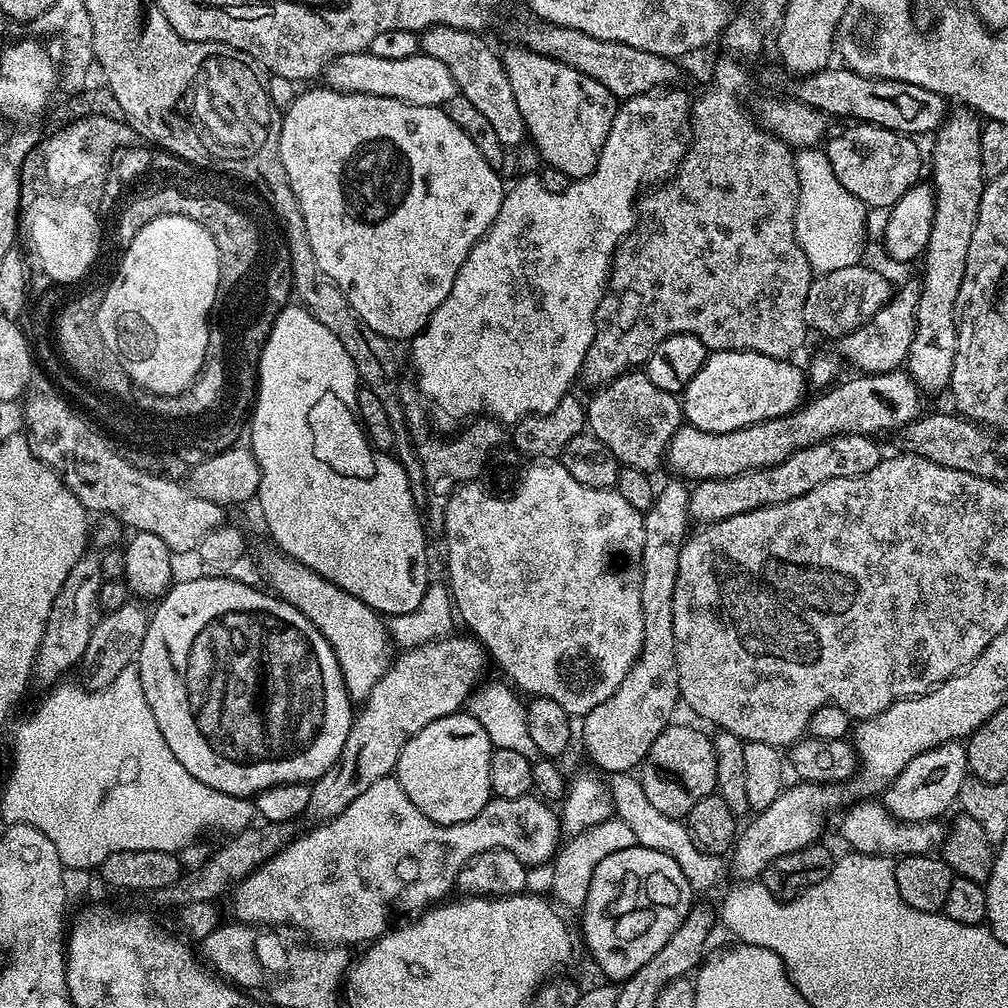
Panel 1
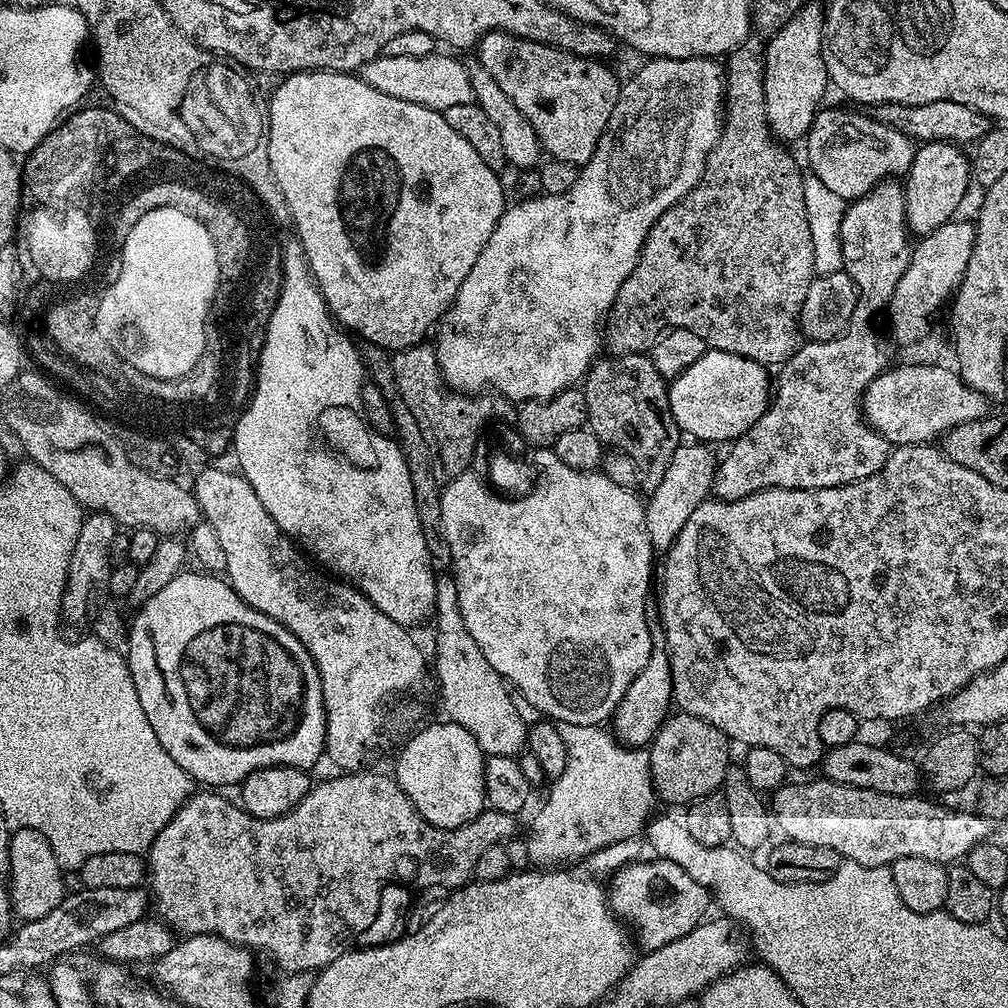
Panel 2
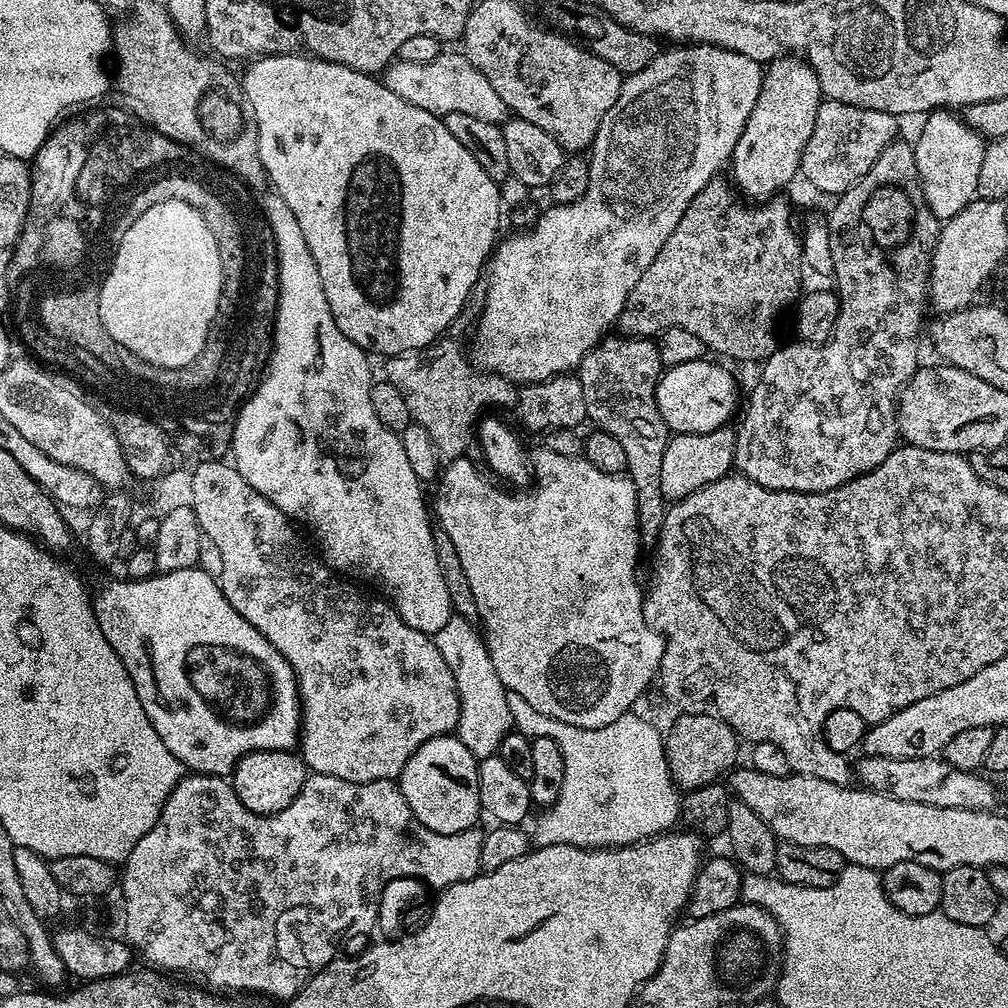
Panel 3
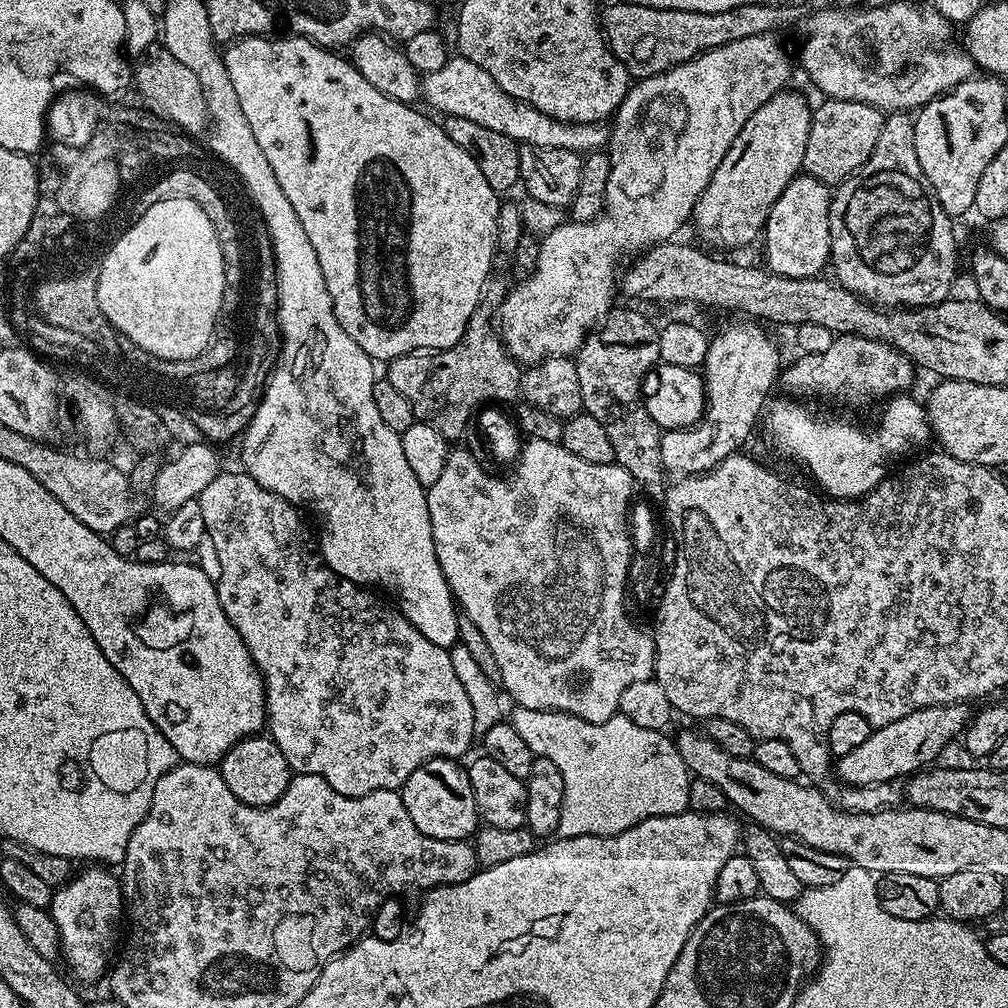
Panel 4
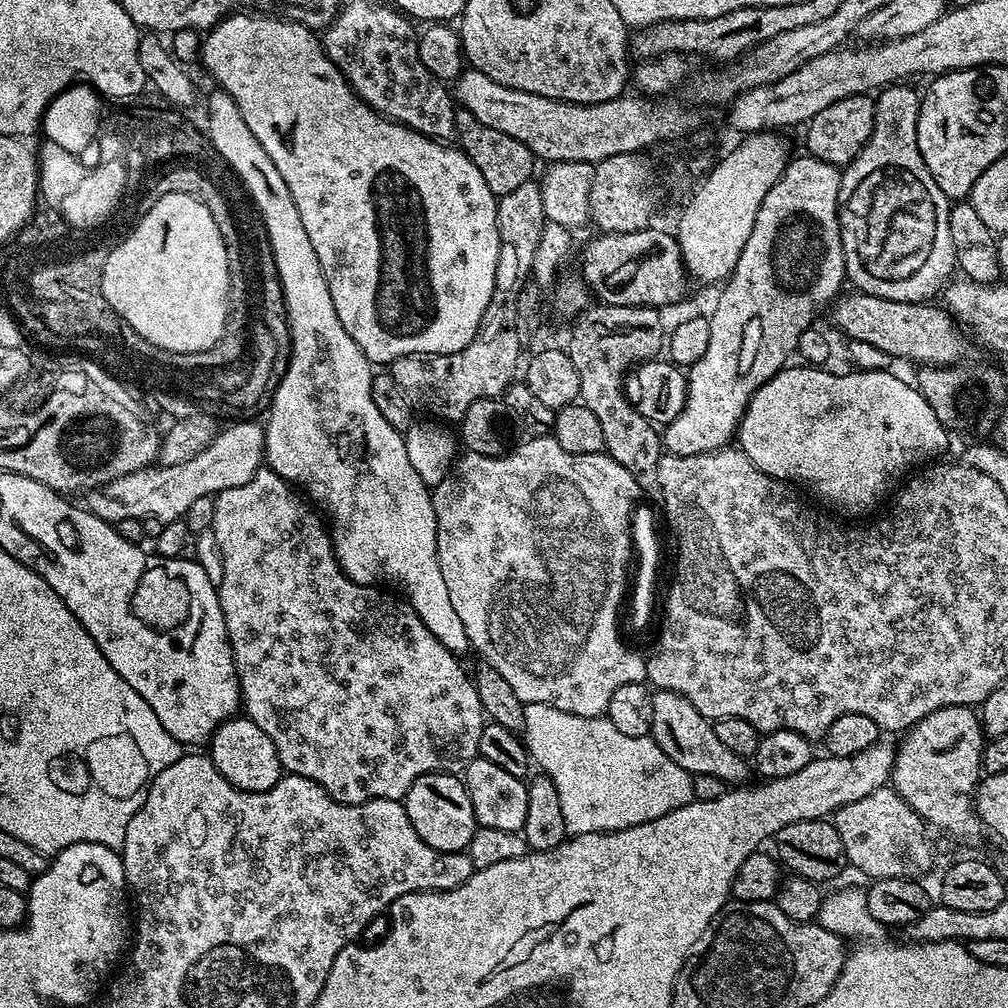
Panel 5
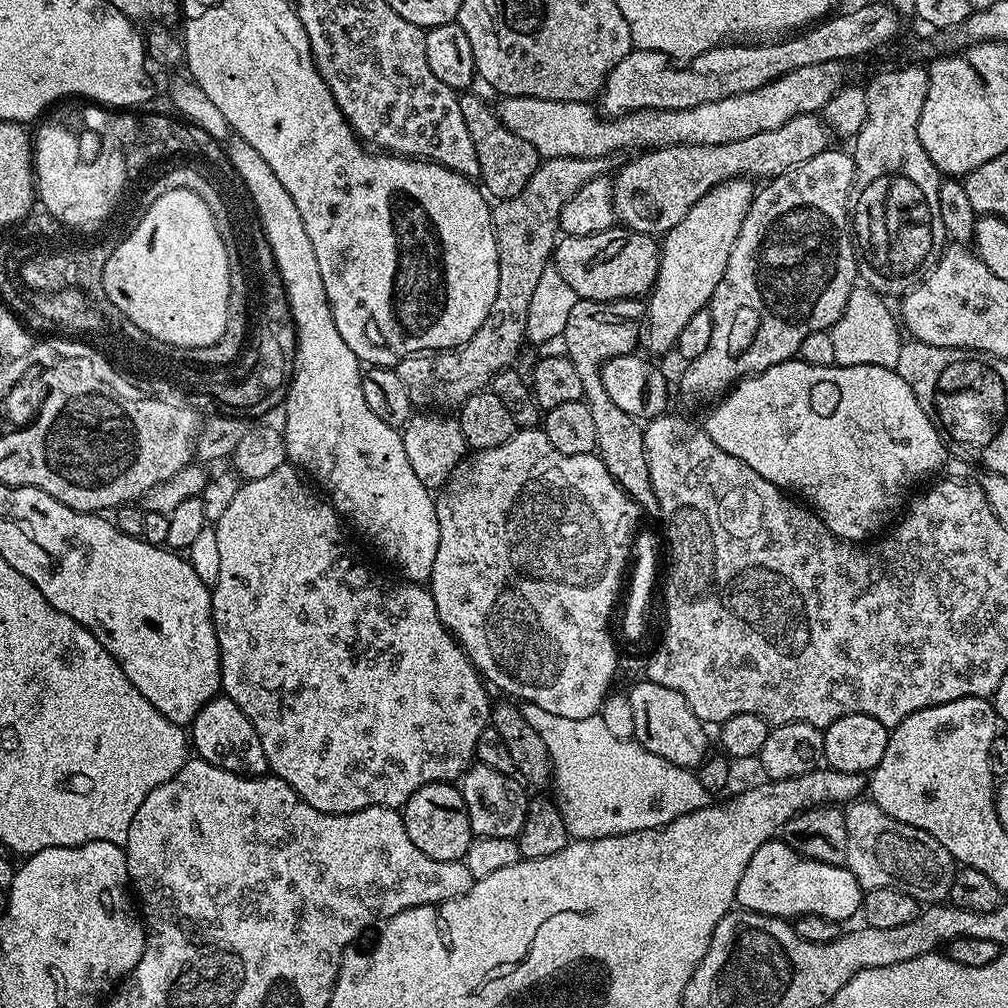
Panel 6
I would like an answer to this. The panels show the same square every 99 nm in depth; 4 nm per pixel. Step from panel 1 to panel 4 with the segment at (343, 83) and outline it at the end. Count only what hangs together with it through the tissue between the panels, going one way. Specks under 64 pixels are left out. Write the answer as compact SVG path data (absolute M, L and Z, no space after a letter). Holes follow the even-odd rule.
M462 54L453 55L438 70L427 73L422 80L422 96L432 108L437 108L444 116L470 118L470 122L478 122L478 126L486 126L490 130L498 130L498 134L506 134L506 138L515 140L517 144L533 144L543 148L561 148L587 154L603 149L608 143L609 129L603 123L598 124L563 124L542 114L525 100L515 100L490 78L486 70L474 66Z

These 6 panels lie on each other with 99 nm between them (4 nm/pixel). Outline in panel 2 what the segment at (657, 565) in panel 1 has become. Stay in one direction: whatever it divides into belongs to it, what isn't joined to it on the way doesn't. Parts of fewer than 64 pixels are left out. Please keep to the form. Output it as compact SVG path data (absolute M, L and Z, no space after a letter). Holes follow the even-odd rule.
M684 442L674 450L674 458L670 458L670 466L666 466L666 474L662 474L662 482L647 497L644 504L646 518L646 534L652 543L653 553L663 554L674 542L678 530L686 526L690 514L698 510L698 506L709 499L712 483L716 477L718 456L711 452L704 442ZM658 622L651 625L652 629L652 653L646 662L646 666L630 682L630 690L622 698L622 702L610 717L610 728L617 740L629 748L643 749L651 745L652 740L670 715L673 707L672 699L672 671L670 670L670 658L668 650L664 647L664 627Z

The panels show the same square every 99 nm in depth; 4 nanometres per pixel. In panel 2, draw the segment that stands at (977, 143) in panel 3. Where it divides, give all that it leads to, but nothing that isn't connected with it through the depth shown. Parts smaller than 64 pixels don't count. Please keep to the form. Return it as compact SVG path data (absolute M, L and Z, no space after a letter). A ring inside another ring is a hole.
M942 140L924 142L917 147L916 156L902 184L904 213L908 231L913 237L929 236L938 230L938 226L947 224L959 213L956 211L968 192L968 180L970 184L970 160L964 152L963 147Z

